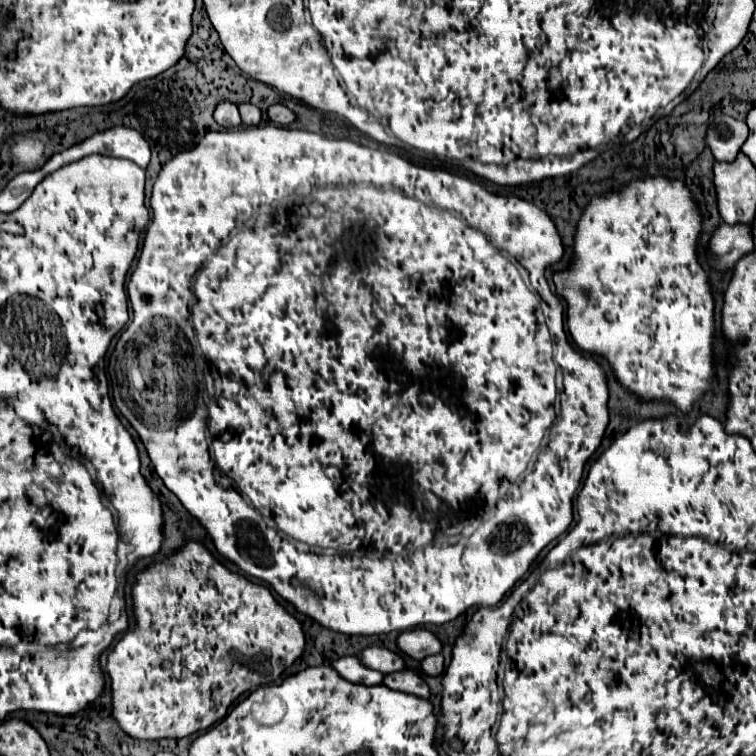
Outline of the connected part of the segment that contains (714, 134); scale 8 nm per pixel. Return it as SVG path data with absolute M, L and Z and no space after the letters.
M721 116L711 124L707 132L707 146L713 150L715 160L731 162L739 154L747 136L749 136L749 128L743 120Z

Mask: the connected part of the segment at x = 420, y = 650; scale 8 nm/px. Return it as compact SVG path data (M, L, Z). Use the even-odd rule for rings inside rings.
M415 628L415 630L403 632L399 636L397 644L405 654L409 654L415 660L423 660L425 656L441 652L439 638L433 632L425 630L425 628Z

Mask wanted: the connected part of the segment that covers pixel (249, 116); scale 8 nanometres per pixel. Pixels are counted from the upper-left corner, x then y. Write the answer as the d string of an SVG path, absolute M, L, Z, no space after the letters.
M239 104L239 112L243 118L243 124L247 126L257 126L261 122L261 110L253 104Z

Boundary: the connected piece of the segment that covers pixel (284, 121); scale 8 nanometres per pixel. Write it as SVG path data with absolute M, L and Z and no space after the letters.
M273 104L273 106L269 106L267 114L269 114L269 120L271 120L273 124L277 124L277 126L289 126L289 124L295 120L295 114L293 114L287 106L283 106L283 104Z

